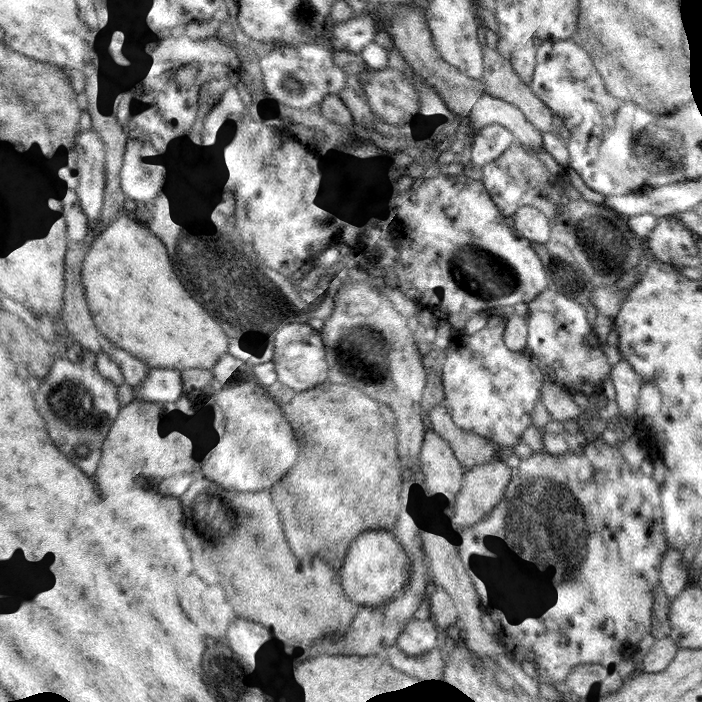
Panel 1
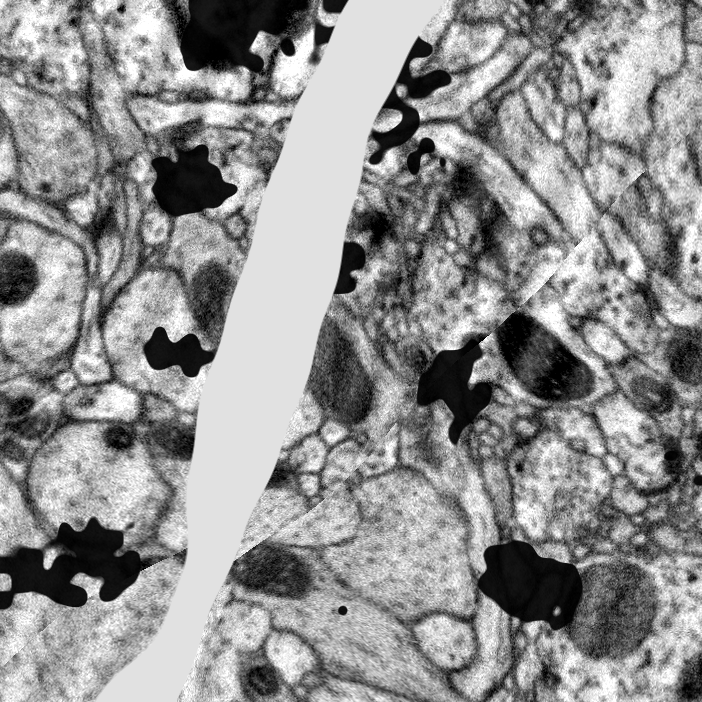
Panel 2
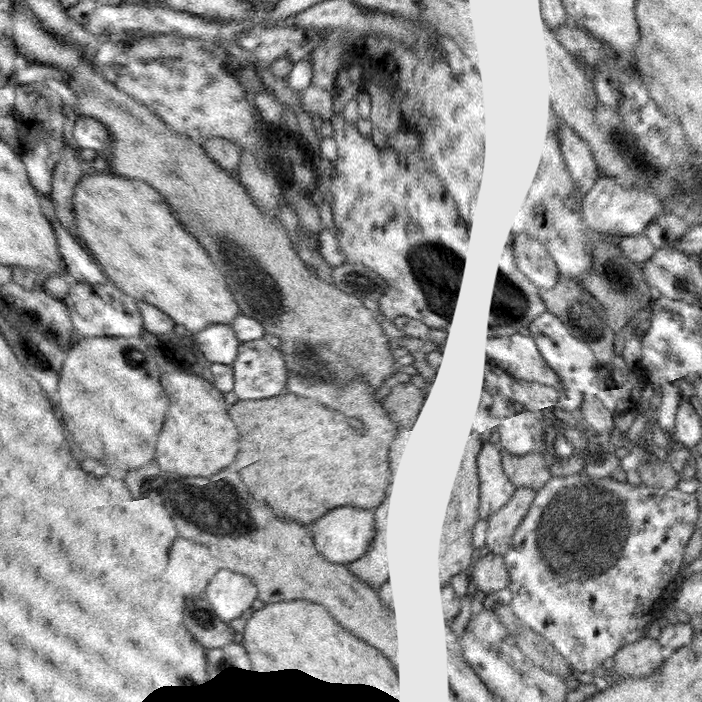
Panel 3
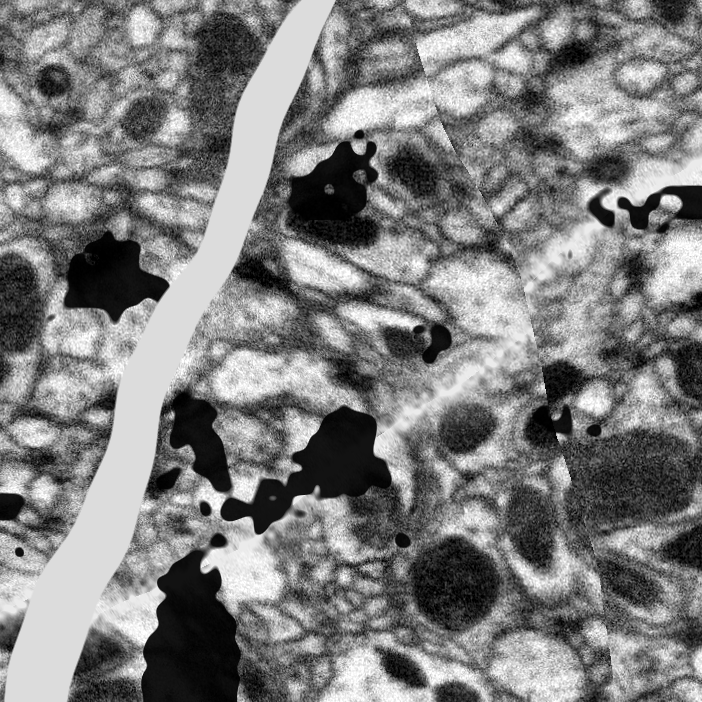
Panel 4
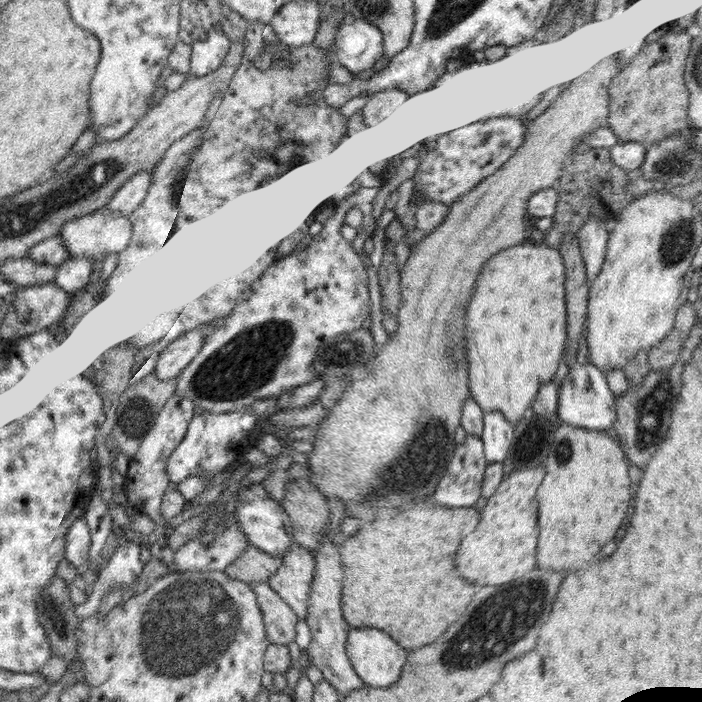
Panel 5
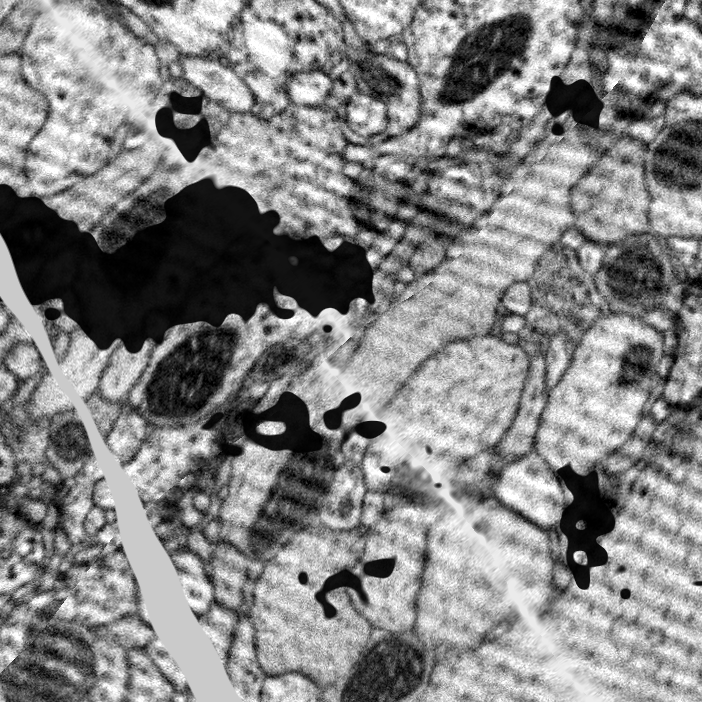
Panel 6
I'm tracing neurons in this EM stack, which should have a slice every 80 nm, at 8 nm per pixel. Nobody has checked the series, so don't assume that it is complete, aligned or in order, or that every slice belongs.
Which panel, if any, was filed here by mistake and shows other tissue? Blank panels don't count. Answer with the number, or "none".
4

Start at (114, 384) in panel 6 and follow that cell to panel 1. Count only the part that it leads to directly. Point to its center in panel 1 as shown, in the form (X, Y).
(529, 222)

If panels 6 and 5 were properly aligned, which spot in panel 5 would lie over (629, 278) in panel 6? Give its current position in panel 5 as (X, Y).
(667, 167)

